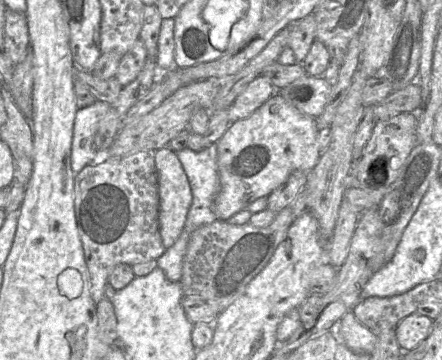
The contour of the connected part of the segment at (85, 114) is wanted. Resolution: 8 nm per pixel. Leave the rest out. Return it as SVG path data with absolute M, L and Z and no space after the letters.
M96 100L92 105L76 112L71 146L71 167L75 174L89 164L99 164L110 158L108 151L96 151L94 138L100 121L110 104Z

